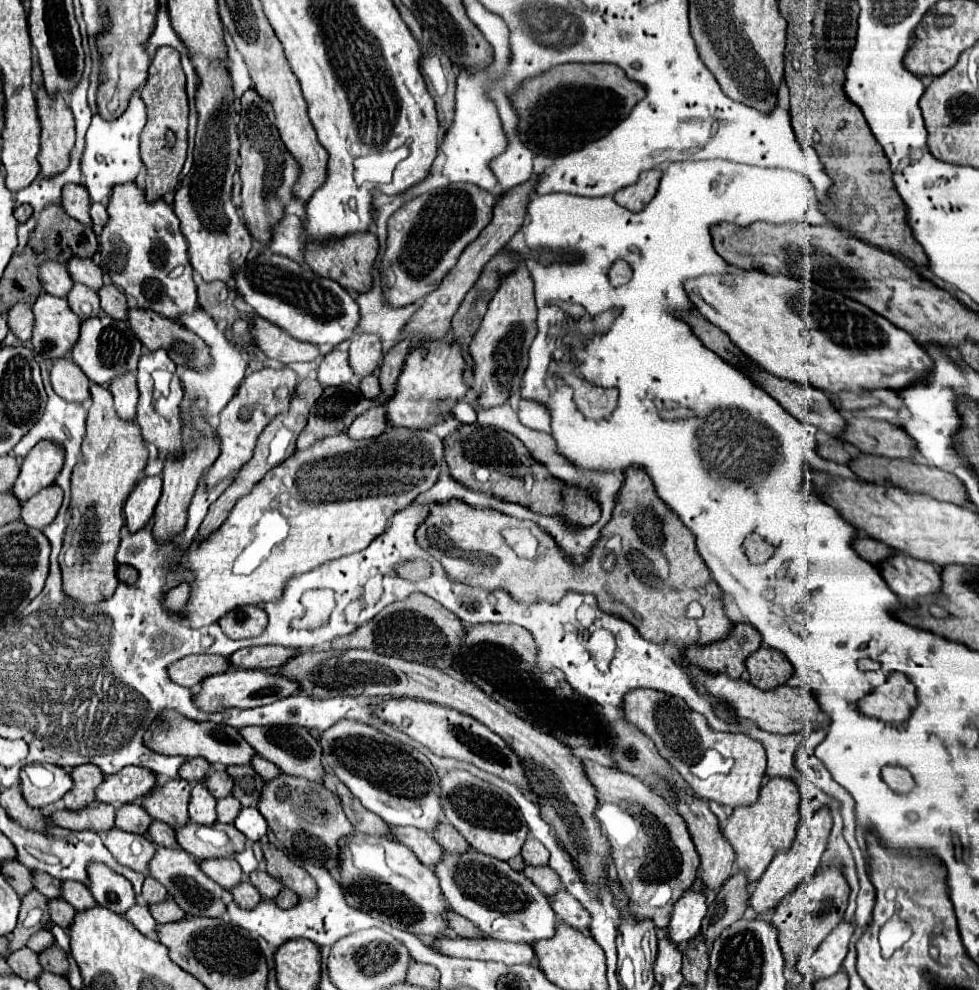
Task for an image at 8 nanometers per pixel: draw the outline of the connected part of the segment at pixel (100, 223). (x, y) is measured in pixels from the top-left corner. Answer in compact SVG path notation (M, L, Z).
M91 204L91 220L93 220L93 226L95 228L103 228L107 224L107 210L103 204Z

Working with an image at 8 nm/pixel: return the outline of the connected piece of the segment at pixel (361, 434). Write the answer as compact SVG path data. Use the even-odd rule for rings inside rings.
M379 406L379 408L369 408L365 414L357 416L347 432L351 438L363 440L363 438L375 438L375 436L383 434L385 428L387 428L385 410L383 410L383 406Z

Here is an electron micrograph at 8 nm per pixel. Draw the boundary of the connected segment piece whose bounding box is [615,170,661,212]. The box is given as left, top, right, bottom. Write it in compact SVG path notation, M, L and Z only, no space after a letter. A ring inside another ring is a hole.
M647 170L639 176L637 184L619 190L615 194L615 200L633 212L639 212L655 196L659 180L661 180L661 170Z

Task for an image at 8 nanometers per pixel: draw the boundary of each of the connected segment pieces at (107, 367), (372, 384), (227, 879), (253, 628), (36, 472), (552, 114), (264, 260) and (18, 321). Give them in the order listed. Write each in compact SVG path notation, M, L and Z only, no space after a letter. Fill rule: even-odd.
M107 314L91 316L81 322L81 332L79 340L73 346L73 362L87 374L91 382L97 384L109 384L111 378L125 374L125 372L135 372L139 356L143 352L141 342L131 334L131 328L127 326L127 320L113 320Z
M371 374L371 376L365 376L365 378L361 380L359 388L361 388L363 396L365 396L365 398L369 398L369 400L377 398L377 396L379 396L379 390L381 390L379 380L377 380L377 376L373 376L373 374Z
M211 858L211 860L199 862L199 866L203 874L213 878L213 882L217 882L225 890L231 890L231 886L239 884L243 874L241 866L233 858Z
M239 606L219 618L217 624L229 638L241 640L259 636L263 632L263 626L267 626L267 614L263 614L259 606Z
M39 442L35 450L21 462L19 478L15 480L11 494L25 504L45 486L51 486L63 468L63 450L51 446L51 442Z
M561 64L533 76L509 94L517 112L519 138L535 154L561 156L603 138L617 122L627 118L643 88L625 78L615 64Z
M267 250L235 268L233 280L235 292L253 308L257 316L283 328L301 342L309 342L319 348L331 348L355 334L359 306L349 296L349 292L337 282L317 276L313 270L307 270L285 256L271 254Z
M15 304L9 312L7 312L7 322L9 322L9 330L21 340L21 342L29 342L31 340L31 330L33 330L33 312L29 304Z

